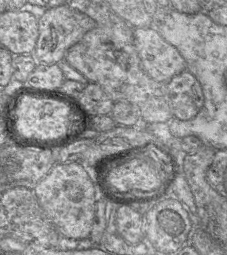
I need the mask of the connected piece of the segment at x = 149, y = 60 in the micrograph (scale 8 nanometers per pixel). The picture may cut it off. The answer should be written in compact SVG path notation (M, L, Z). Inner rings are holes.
M155 27L134 28L134 44L142 69L155 81L167 83L187 70L185 59Z

